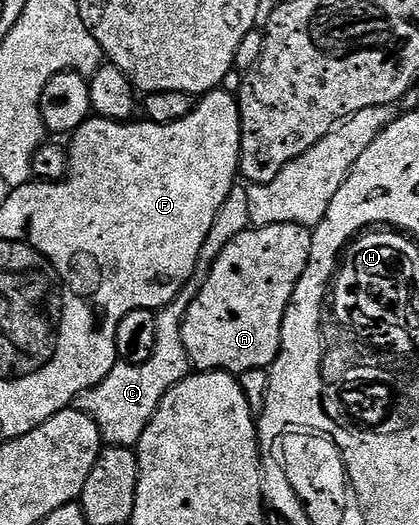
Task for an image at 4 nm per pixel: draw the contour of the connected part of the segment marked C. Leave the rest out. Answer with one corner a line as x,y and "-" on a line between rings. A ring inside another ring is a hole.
238,181
233,184
231,193
227,193
227,201
223,201
223,206
219,209
219,214
215,217
215,225
211,225
211,233
207,233
207,241
203,245
203,249
199,253
199,261
197,262
197,271
191,277
191,281
180,291
175,297
175,301
171,301
168,305
160,308
156,312
157,316
157,340
155,341
155,353
151,353
151,357
142,363
122,363
117,362
111,369
111,373
107,373
105,380
99,385
95,385
90,391
84,391
76,401
76,410
87,413
95,421
95,425
99,425
101,430
101,438
110,447
132,447
136,448
137,442
143,437
143,429
147,429
147,425
151,421
151,417
159,409
159,405
163,401
163,397
176,383
182,383
183,380
191,373
191,364
189,354
183,345
183,333
181,326
185,320
187,309
191,305
191,301
195,301
195,297
199,293
199,289
205,284
205,278
209,276
209,271
213,267
213,262
219,257
219,253
223,253
223,249
227,245
231,245
231,241
235,241
235,237
239,237
239,233
250,230
251,227
251,201
249,200
249,187
244,182

